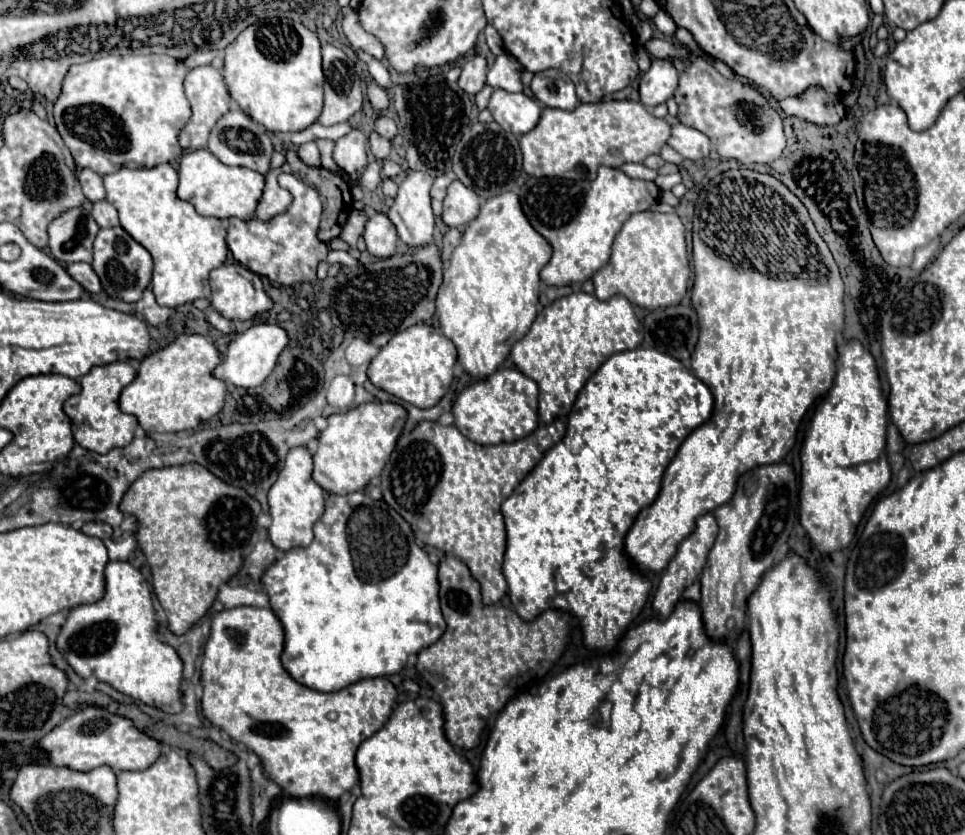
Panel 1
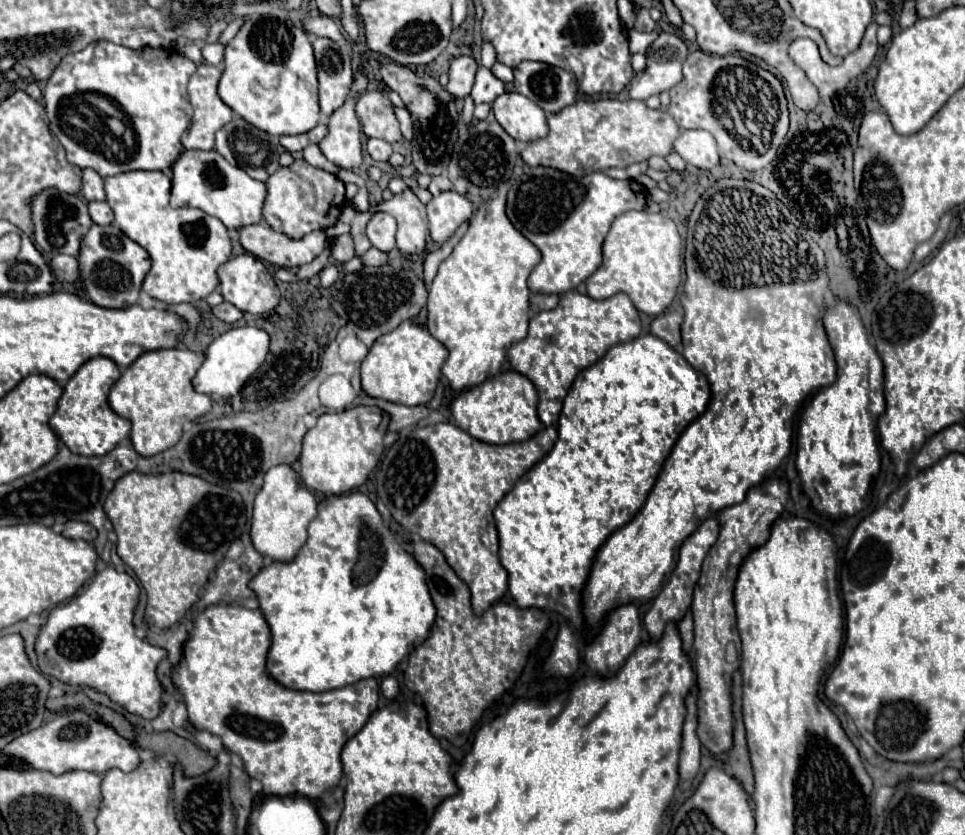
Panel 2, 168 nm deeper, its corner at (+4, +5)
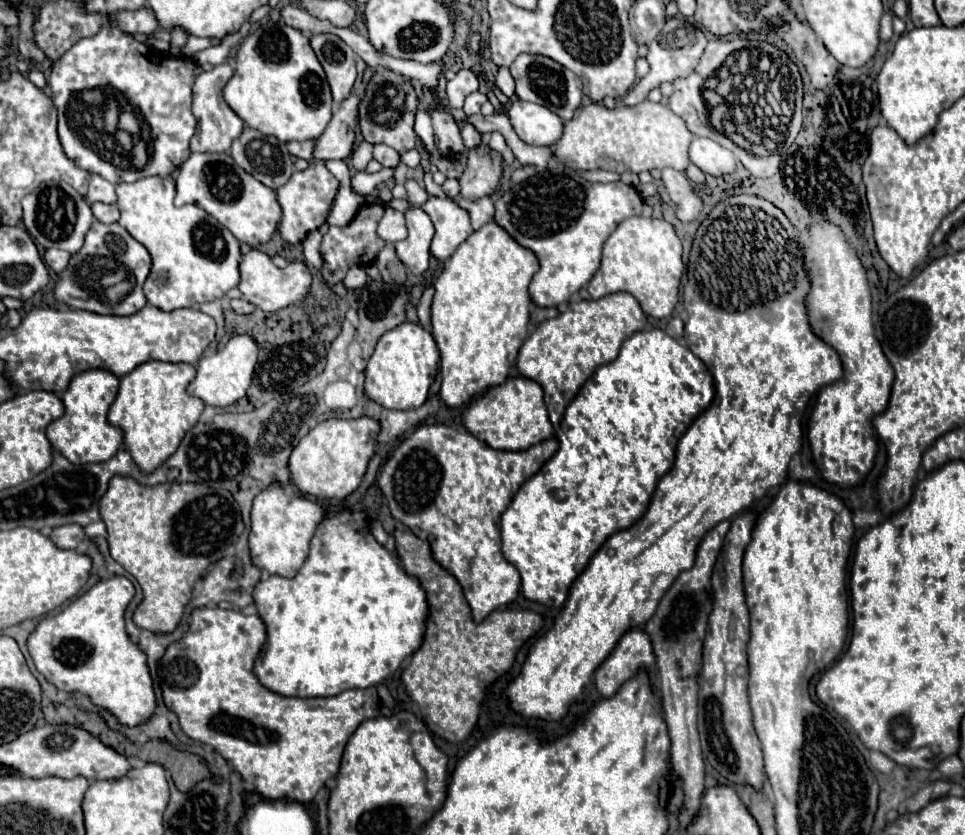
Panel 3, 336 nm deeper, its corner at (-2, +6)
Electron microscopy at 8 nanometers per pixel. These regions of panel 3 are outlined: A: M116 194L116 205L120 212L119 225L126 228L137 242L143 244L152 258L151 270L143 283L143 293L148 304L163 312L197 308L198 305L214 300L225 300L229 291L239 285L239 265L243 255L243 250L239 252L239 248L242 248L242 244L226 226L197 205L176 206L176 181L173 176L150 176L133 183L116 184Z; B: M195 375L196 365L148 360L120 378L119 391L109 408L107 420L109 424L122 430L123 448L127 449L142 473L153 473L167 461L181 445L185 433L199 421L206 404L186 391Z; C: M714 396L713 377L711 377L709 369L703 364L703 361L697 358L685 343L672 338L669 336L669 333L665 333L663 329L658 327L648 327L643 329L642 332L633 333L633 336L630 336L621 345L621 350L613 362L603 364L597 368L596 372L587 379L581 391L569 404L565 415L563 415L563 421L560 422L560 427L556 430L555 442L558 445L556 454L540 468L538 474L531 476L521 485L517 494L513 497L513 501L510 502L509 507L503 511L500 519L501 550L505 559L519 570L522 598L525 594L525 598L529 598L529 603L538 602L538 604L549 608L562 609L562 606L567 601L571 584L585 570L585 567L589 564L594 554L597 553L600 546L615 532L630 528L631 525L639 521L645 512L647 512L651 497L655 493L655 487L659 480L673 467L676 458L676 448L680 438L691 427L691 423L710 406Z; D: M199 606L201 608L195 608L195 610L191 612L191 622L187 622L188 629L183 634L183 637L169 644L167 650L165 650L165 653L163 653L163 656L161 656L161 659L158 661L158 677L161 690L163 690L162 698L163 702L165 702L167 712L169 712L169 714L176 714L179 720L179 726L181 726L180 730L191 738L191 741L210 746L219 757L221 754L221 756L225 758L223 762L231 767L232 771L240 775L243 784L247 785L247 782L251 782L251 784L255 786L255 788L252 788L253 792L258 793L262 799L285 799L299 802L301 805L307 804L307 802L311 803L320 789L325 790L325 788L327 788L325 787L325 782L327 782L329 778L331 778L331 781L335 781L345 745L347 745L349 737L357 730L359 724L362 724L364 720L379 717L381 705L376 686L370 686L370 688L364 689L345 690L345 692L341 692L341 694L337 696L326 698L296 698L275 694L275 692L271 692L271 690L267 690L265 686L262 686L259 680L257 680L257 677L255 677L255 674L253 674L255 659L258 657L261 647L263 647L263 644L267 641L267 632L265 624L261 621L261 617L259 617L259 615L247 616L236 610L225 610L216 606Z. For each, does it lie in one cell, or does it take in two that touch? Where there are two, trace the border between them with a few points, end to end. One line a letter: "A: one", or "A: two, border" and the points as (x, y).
A: one
B: one
C: one
D: one

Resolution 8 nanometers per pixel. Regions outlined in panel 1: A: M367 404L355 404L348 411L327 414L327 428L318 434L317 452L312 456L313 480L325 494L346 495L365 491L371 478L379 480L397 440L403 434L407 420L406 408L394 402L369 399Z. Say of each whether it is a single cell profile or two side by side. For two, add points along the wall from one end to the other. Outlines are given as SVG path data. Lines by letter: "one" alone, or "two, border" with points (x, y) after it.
A: one

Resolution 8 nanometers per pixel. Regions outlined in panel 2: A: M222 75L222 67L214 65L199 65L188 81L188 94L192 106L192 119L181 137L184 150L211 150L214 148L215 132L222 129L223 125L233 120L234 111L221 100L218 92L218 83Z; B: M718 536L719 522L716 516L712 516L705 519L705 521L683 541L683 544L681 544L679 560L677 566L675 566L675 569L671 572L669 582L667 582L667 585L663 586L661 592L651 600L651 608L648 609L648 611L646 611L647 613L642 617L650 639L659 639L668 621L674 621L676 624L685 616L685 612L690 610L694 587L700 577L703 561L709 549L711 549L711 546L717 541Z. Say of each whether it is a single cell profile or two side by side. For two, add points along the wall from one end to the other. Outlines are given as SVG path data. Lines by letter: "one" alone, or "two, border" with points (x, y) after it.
A: one
B: one

